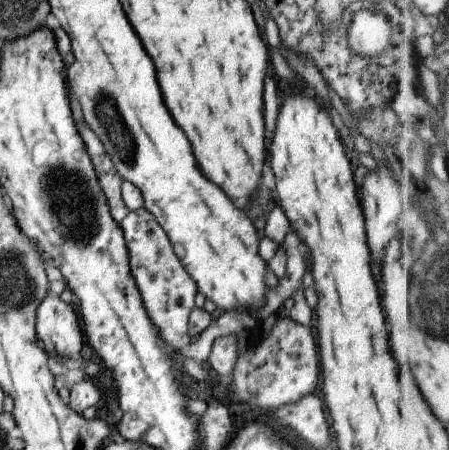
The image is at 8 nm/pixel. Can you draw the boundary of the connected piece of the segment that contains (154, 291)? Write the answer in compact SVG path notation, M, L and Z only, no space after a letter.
M144 207L130 210L119 224L128 249L130 270L141 292L142 302L163 341L175 353L184 353L192 343L189 335L190 313L194 310L197 284L174 254L171 242L158 221Z

